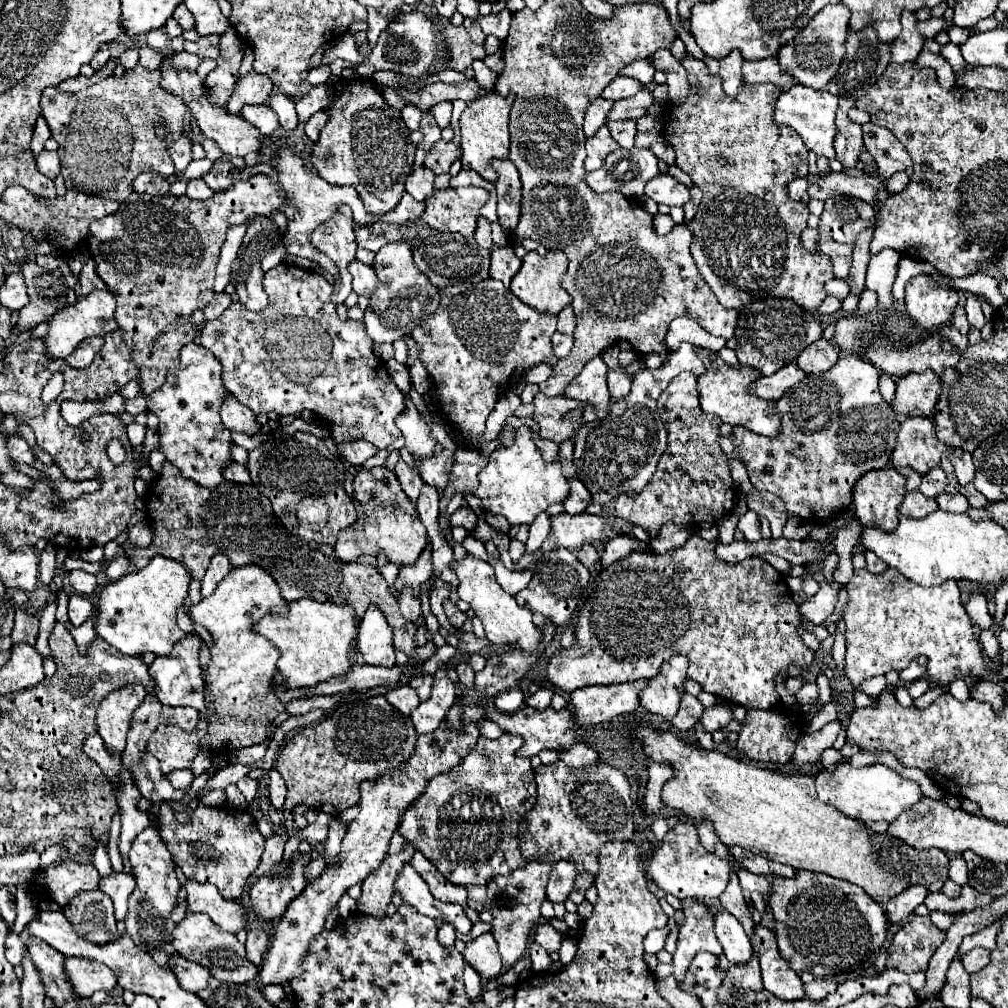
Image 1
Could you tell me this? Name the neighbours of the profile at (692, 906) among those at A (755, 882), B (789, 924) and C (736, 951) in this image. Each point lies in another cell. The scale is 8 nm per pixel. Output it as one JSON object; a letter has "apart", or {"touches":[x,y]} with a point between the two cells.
{"A":"apart","B":"apart","C":{"touches":[715,932]}}

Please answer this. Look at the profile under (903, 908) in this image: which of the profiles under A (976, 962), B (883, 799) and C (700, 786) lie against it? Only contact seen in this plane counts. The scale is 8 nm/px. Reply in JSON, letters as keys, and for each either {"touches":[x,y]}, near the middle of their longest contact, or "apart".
{"A":"apart","B":"apart","C":{"touches":[905,889]}}

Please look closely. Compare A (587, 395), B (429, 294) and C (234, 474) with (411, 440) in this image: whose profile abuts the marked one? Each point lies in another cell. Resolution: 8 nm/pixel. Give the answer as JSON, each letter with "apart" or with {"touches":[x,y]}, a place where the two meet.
{"A":"apart","B":"apart","C":"apart"}

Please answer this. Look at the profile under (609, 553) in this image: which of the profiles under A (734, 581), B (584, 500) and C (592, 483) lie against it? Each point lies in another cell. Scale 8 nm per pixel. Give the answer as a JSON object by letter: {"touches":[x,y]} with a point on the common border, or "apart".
{"A":{"touches":[623,557]},"B":"apart","C":"apart"}

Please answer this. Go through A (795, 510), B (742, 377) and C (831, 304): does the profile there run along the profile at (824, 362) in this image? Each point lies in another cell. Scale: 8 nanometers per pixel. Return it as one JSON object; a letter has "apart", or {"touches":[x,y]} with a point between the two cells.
{"A":{"touches":[826,370]},"B":"apart","C":"apart"}

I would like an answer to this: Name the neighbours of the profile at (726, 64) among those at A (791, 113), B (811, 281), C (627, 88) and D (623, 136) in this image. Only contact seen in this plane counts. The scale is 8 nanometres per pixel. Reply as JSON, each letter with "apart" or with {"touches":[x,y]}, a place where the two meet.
{"A":"apart","B":{"touches":[724,90]},"C":"apart","D":"apart"}

